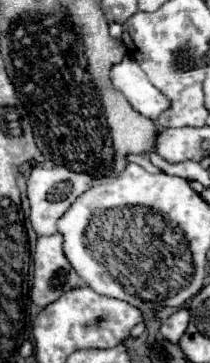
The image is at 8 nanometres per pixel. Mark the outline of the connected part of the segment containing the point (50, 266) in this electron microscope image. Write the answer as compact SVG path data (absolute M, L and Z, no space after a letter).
M60 233L50 237L38 237L32 259L34 259L34 283L30 299L40 309L54 303L62 293L82 287L82 279L70 267L68 259L62 253Z

